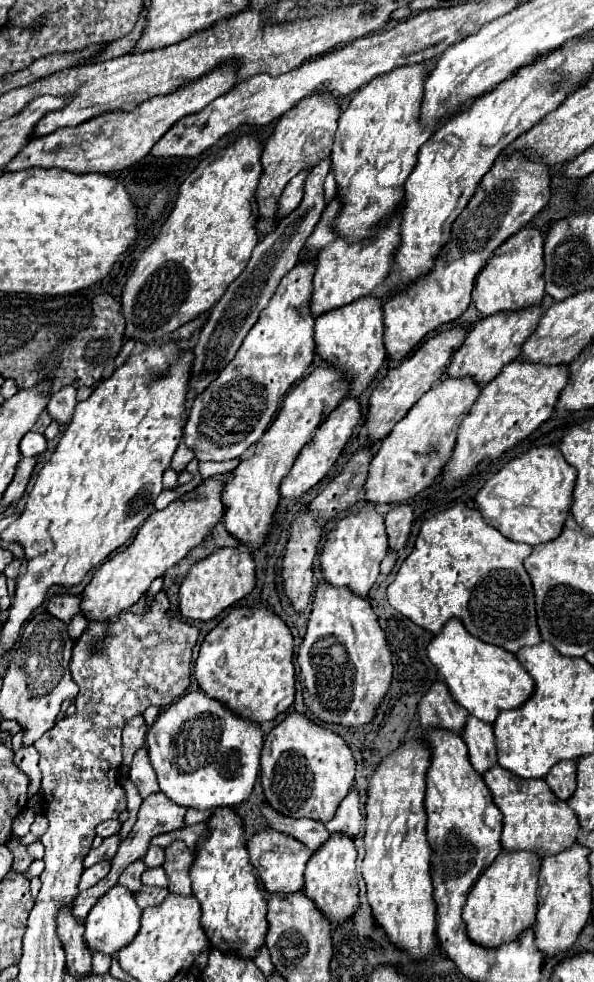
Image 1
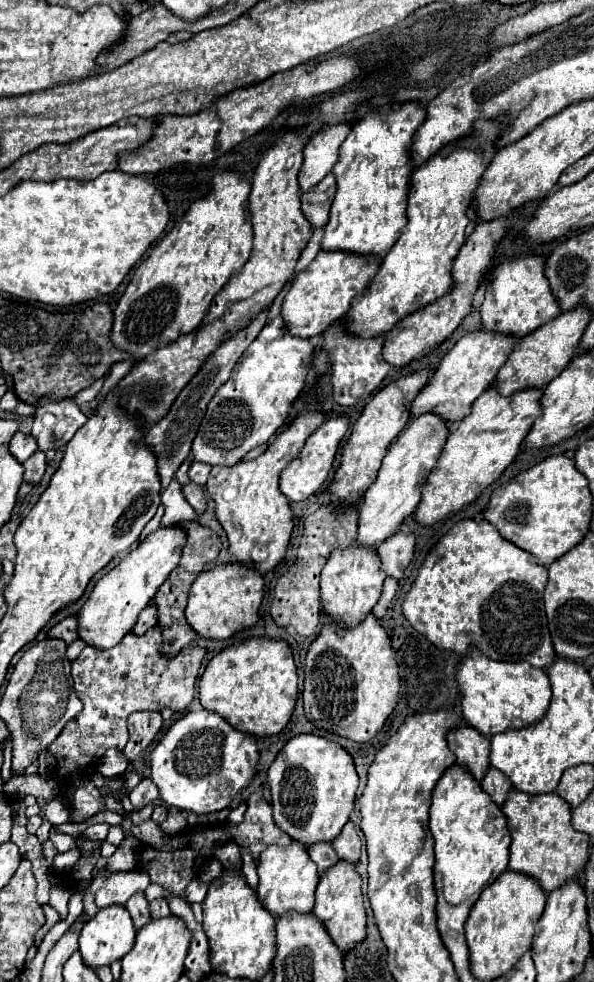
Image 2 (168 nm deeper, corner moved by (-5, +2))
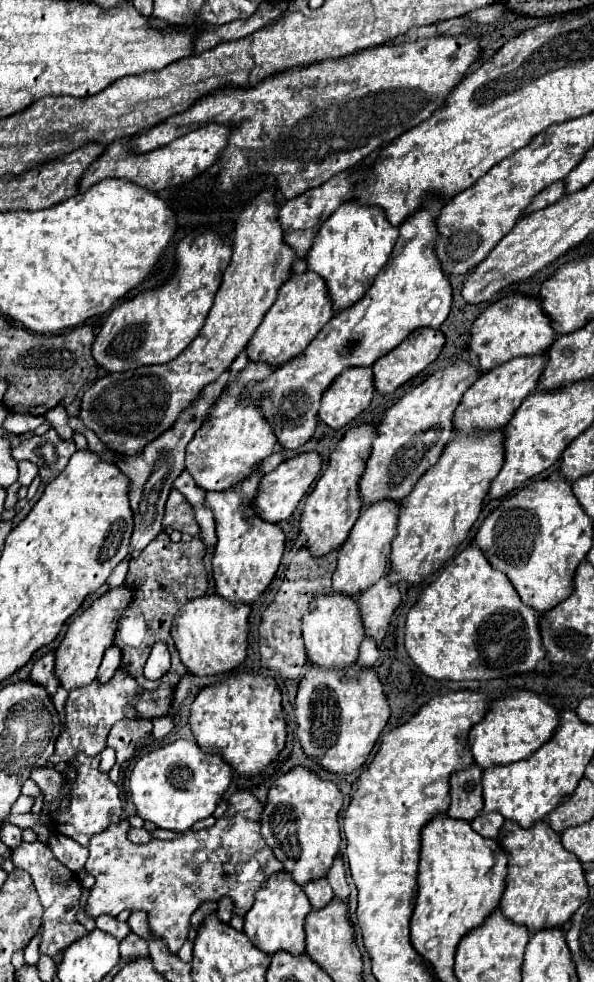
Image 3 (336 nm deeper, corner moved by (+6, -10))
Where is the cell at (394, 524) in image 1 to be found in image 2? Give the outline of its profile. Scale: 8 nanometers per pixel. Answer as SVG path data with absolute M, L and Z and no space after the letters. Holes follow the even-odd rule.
M396 531L396 535L388 539L388 543L380 543L378 547L382 569L386 571L386 575L396 579L402 579L404 569L412 559L412 553L414 553L414 535L404 531Z

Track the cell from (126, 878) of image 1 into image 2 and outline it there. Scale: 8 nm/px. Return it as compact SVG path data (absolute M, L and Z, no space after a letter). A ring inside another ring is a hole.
M140 891L138 895L132 895L132 899L126 903L132 919L134 919L134 925L136 929L140 929L142 925L146 925L150 921L150 913L148 913L148 901L146 901L146 895L144 891Z

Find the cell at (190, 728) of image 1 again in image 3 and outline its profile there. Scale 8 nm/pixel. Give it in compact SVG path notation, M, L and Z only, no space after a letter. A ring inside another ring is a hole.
M179 739L179 741L171 743L171 745L165 745L161 749L155 749L151 753L143 755L135 763L135 767L133 767L131 775L129 775L129 789L131 789L131 799L133 799L133 805L137 809L137 815L143 821L151 821L157 829L187 831L193 823L209 817L215 811L217 801L227 791L231 779L233 779L233 771L231 771L231 767L221 757L211 755L211 753L205 753L193 741Z

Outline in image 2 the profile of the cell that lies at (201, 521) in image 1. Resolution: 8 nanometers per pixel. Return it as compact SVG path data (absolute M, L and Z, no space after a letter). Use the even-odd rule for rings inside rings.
M176 523L156 529L136 549L126 553L112 571L96 581L88 601L78 611L78 637L98 649L108 649L120 643L120 639L132 631L140 611L152 601L158 587L180 561L180 551L184 549L186 539L186 531Z

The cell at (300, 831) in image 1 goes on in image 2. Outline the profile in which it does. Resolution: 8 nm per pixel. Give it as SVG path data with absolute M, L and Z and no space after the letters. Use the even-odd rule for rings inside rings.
M314 843L312 847L308 847L308 853L310 853L310 859L318 865L320 873L338 861L338 855L330 843Z

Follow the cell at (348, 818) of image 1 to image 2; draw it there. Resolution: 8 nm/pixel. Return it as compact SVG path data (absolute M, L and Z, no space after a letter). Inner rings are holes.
M348 821L342 829L342 833L332 841L332 847L336 849L340 859L348 859L350 863L356 863L360 857L360 835L358 835L358 827L354 825L354 821Z

